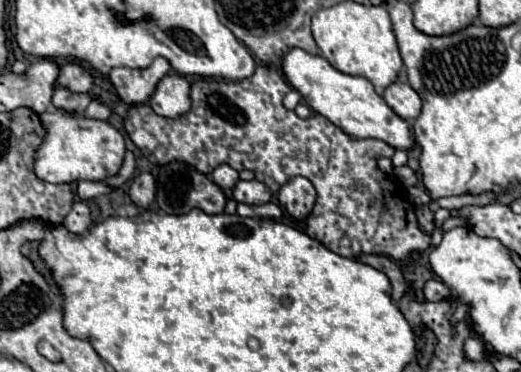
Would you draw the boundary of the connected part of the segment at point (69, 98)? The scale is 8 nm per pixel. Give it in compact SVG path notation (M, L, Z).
M58 86L54 90L54 96L52 96L52 104L56 108L64 108L68 112L84 112L88 102L94 100L94 94L76 94L76 92L70 92L68 88L64 86Z

